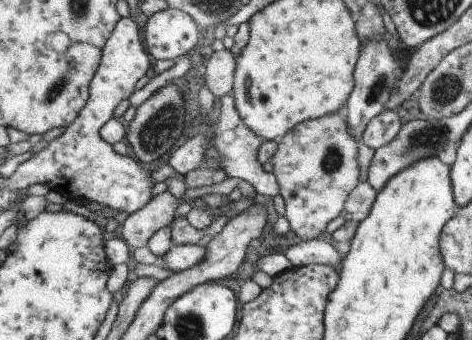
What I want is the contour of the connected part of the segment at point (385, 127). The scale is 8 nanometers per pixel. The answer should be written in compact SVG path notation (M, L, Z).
M385 109L367 123L367 127L361 135L361 143L371 149L379 149L379 147L387 145L391 139L395 139L399 129L401 129L401 121L399 121L397 111Z

